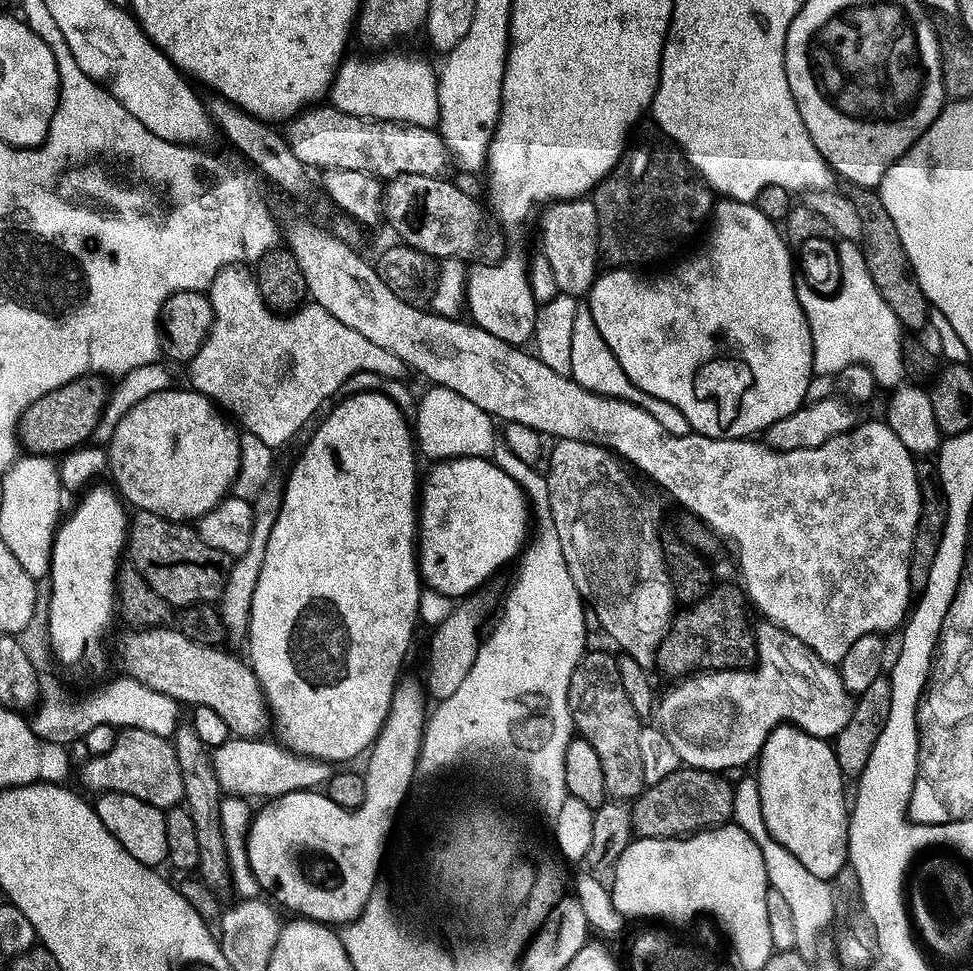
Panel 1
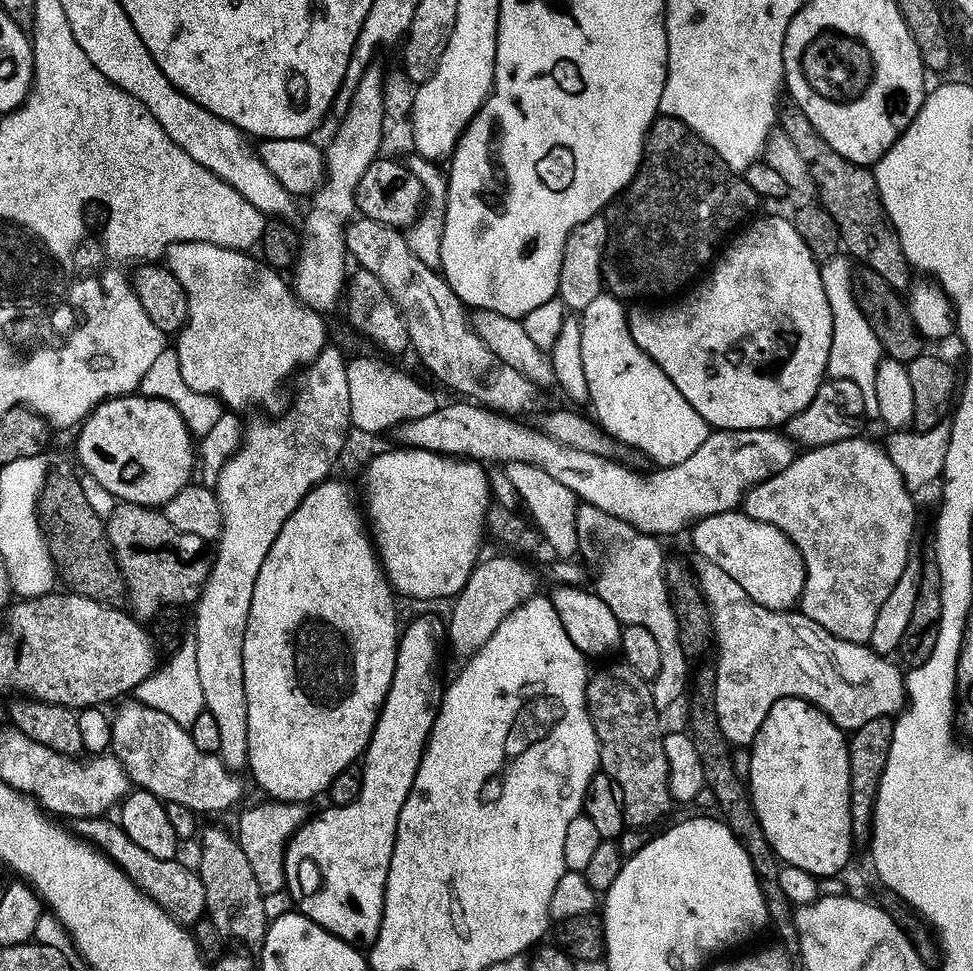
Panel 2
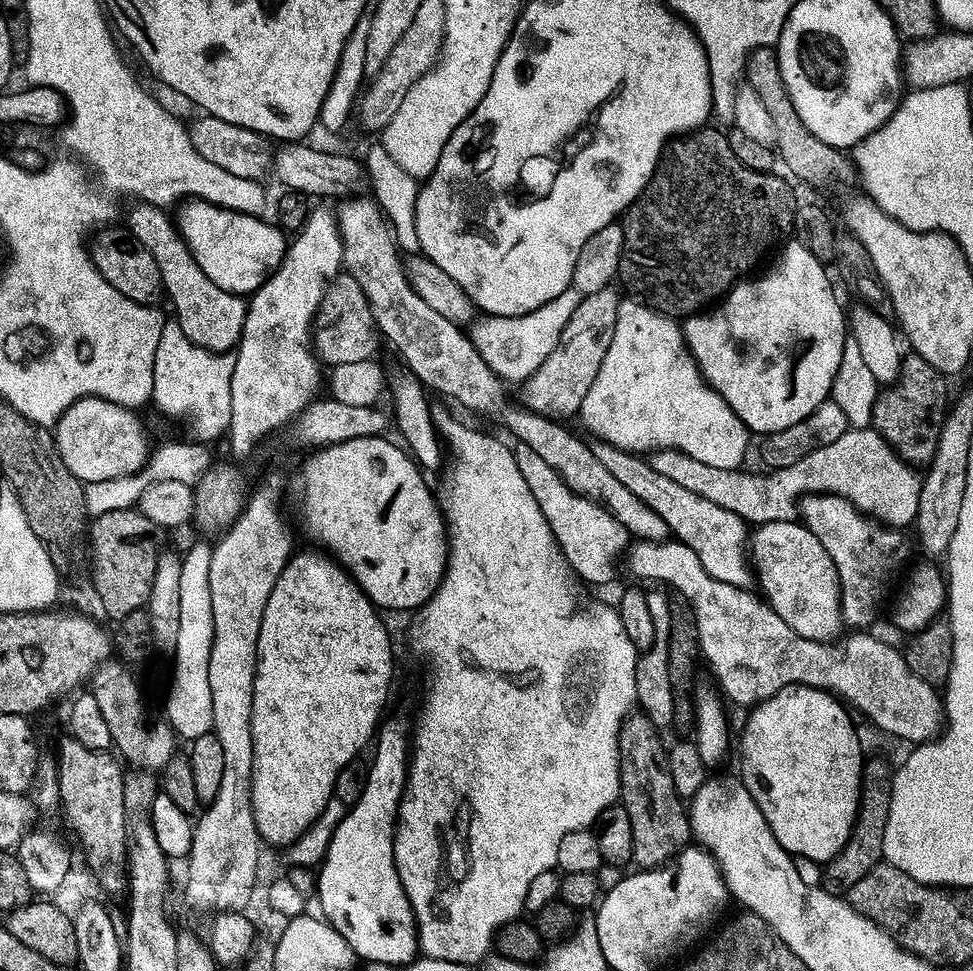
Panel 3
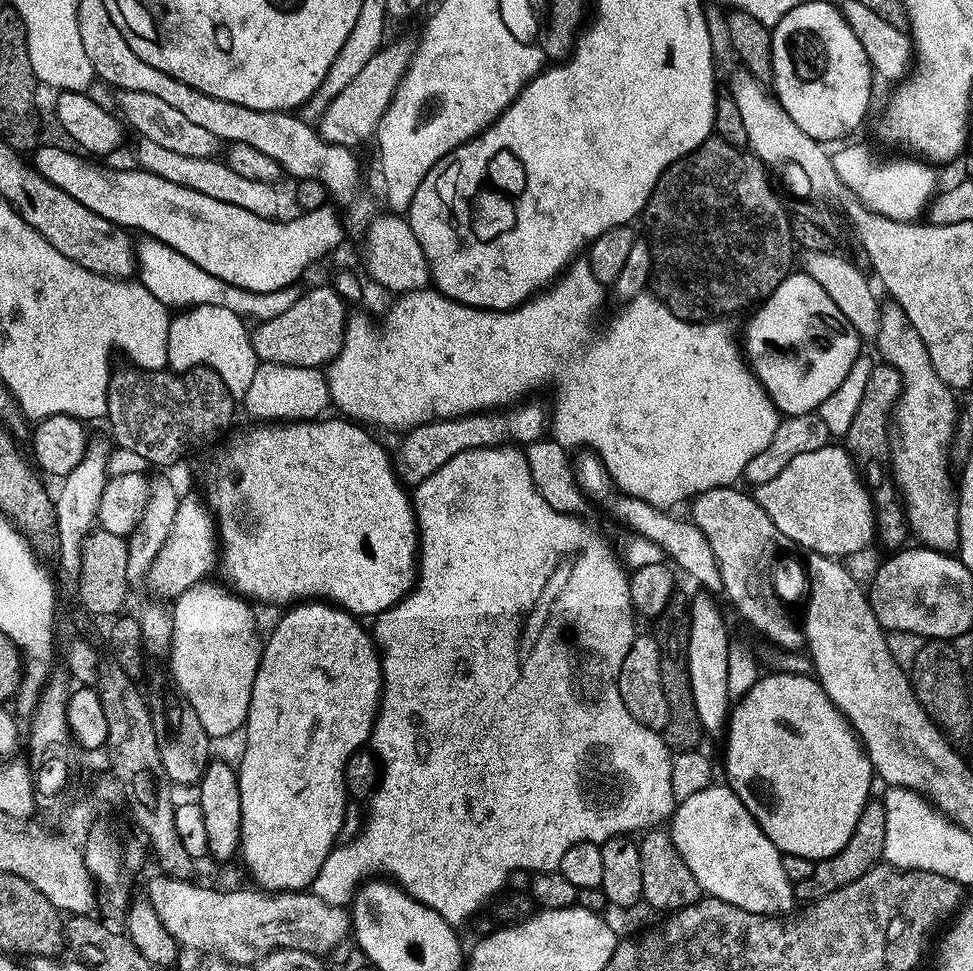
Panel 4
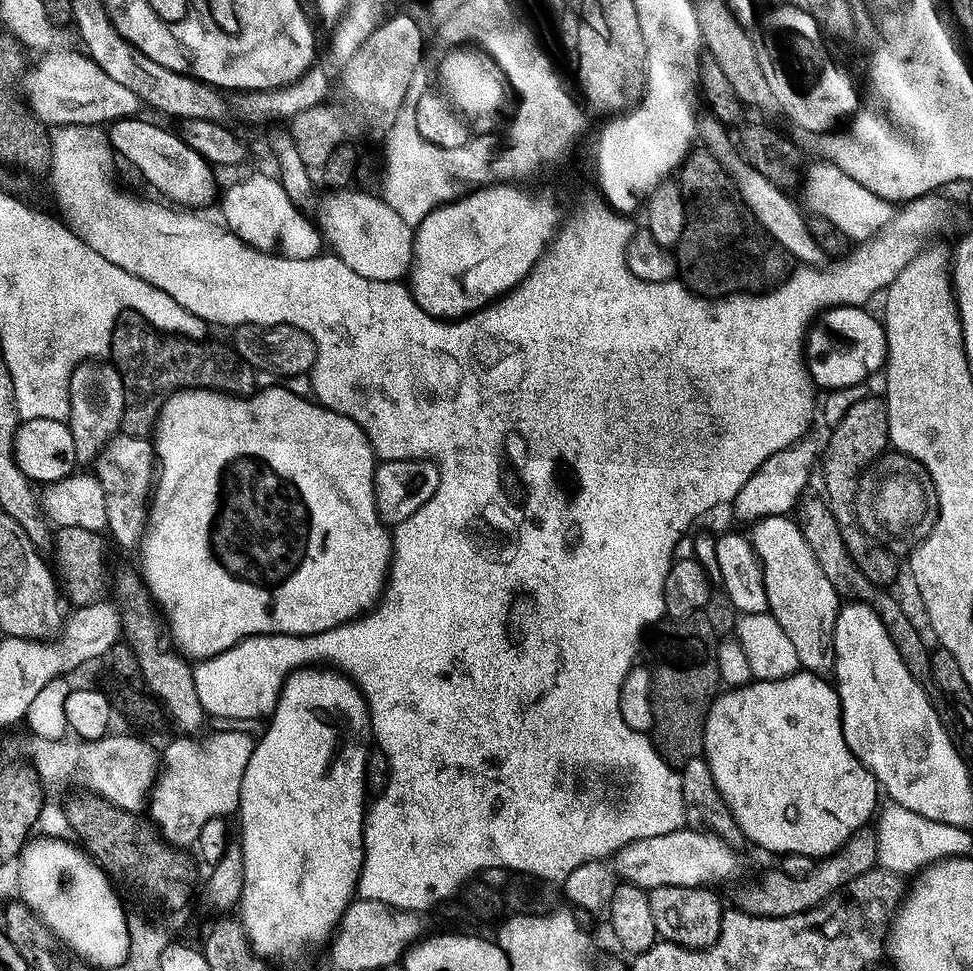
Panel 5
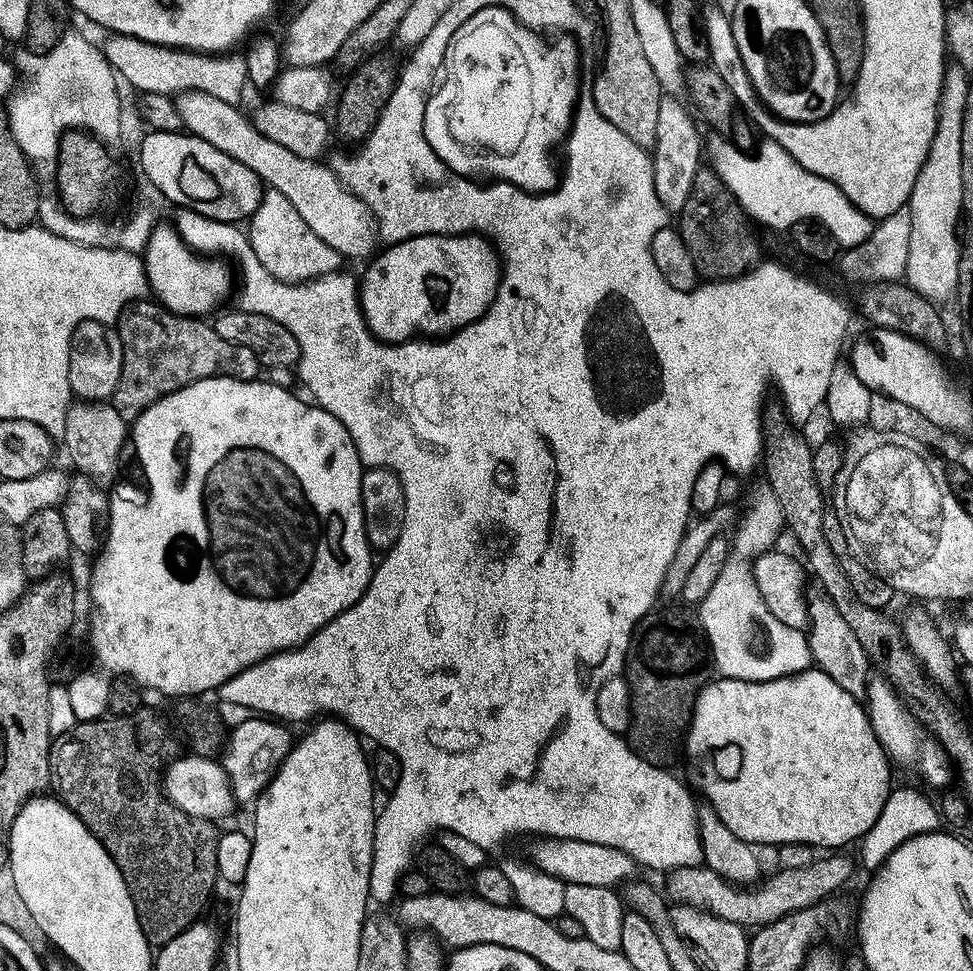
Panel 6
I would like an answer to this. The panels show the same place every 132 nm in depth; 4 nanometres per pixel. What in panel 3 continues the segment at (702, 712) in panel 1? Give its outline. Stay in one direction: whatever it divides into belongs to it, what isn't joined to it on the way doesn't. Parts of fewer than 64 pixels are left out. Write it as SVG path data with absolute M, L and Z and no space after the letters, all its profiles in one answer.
M675 538L661 542L637 539L627 556L628 568L638 579L668 583L673 593L687 600L698 622L703 659L708 659L719 691L731 703L755 706L788 684L808 684L856 707L892 736L928 742L941 735L946 724L941 693L910 670L899 647L891 648L876 636L864 636L868 634L845 635L841 648L836 642L802 638L759 595L751 596L751 591L712 578L699 564L698 555Z

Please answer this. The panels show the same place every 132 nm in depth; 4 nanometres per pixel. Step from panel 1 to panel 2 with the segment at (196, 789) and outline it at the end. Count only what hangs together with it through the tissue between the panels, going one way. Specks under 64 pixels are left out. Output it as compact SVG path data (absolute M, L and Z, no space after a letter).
M212 824L209 828L201 827L199 829L199 840L200 864L198 863L198 871L204 887L204 906L207 918L212 920L225 941L237 940L240 944L253 944L253 946L263 944L264 935L270 923L263 906L264 893L259 889L258 881L254 878L254 871L250 868L249 859L242 852L242 846L239 845L237 837L231 831L228 833L226 829Z

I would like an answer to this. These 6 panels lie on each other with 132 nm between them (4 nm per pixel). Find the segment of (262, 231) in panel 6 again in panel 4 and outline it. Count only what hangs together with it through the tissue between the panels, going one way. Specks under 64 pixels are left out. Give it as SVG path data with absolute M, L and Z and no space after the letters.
M141 139L139 141L140 149L137 150L136 156L140 159L139 167L146 171L161 175L170 182L176 182L182 186L189 187L192 190L198 190L201 194L208 194L211 198L216 198L220 202L228 202L233 206L240 206L251 213L275 217L276 212L276 188L270 184L262 182L250 182L250 178L242 178L238 174L234 174L234 170L230 170L228 165L219 159L211 160L191 160L182 154L174 154L170 150L162 150L162 146L158 146L154 142Z

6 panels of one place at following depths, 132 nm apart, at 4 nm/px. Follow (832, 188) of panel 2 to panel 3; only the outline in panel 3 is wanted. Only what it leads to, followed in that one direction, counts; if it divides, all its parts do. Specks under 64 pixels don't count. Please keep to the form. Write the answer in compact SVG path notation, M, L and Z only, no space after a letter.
M775 47L756 48L744 63L743 79L758 94L763 108L775 125L775 151L784 159L784 164L804 184L813 184L820 188L823 184L848 184L857 179L858 173L853 161L848 160L841 149L822 142L822 138L814 138L810 130L806 130L806 122L798 118L798 110L794 110L794 102L790 98L790 90L786 90L786 82L782 78L782 66L778 66Z

